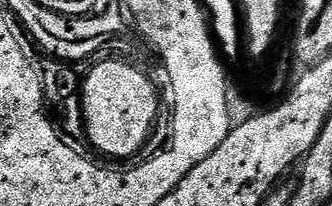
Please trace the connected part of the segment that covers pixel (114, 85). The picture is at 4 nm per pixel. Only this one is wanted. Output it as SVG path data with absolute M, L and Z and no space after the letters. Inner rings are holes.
M122 59L97 63L82 81L83 122L92 146L113 158L135 155L146 144L161 108L157 87L140 67Z

